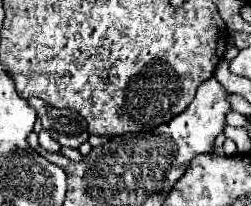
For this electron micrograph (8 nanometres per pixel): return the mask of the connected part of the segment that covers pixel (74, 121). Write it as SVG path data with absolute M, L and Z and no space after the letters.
M30 98L28 100L30 106L36 110L38 118L42 120L44 130L50 132L50 136L62 144L62 146L70 146L70 148L78 148L82 142L88 140L88 126L86 120L74 112L74 110L60 110L54 106L48 106L44 100L40 98Z

